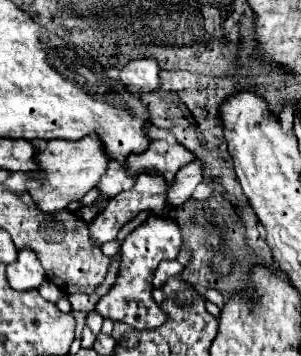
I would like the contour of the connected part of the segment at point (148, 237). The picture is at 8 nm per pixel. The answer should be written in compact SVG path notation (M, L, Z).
M148 216L142 226L138 226L130 236L126 236L122 244L122 264L120 264L120 276L110 288L106 296L102 296L96 304L96 312L102 318L120 320L126 322L138 330L152 330L164 324L166 316L158 308L158 304L152 298L152 278L154 270L162 260L176 260L180 254L182 236L180 228L174 218L156 220L156 216Z

